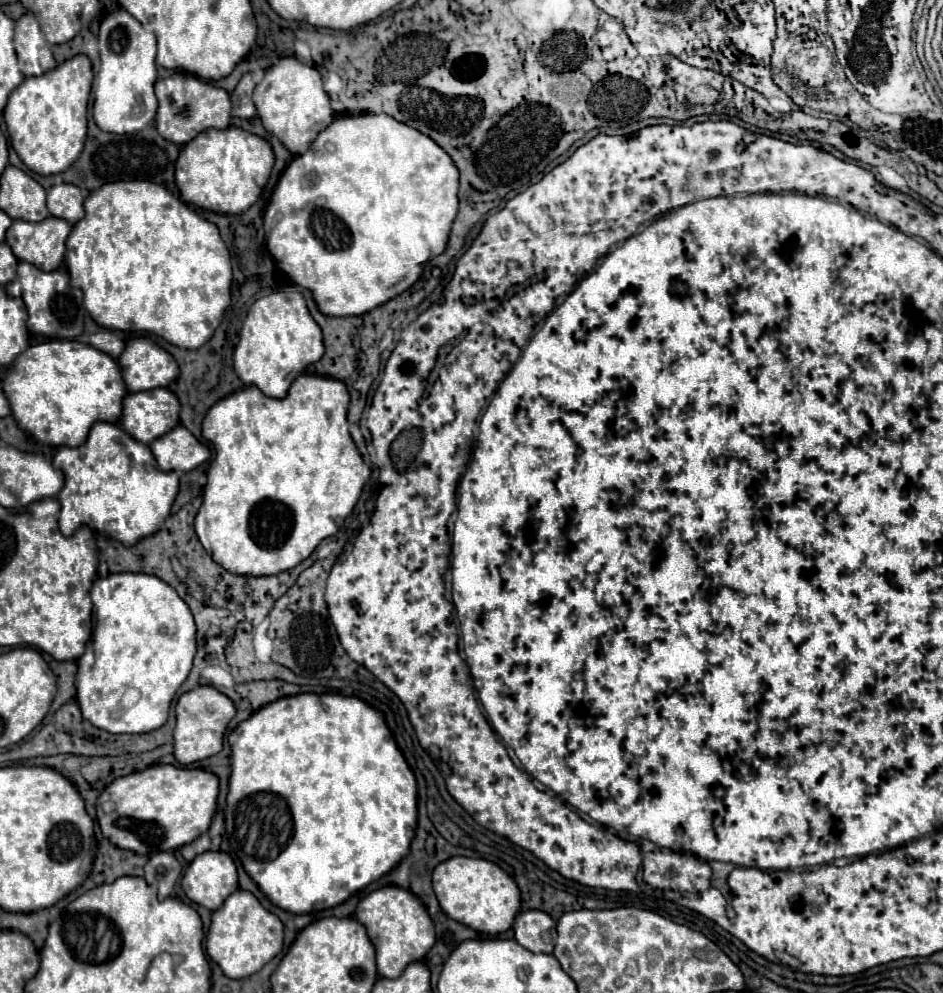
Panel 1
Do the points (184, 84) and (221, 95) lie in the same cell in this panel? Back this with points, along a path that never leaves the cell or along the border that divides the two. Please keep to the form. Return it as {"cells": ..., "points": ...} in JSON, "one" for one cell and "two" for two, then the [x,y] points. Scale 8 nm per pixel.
{"cells":"one","points":[[204,88]]}

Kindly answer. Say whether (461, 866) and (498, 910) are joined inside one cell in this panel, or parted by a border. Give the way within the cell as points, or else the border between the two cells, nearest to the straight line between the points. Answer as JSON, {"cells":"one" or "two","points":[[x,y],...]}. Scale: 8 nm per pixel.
{"cells":"one","points":[[492,898]]}

